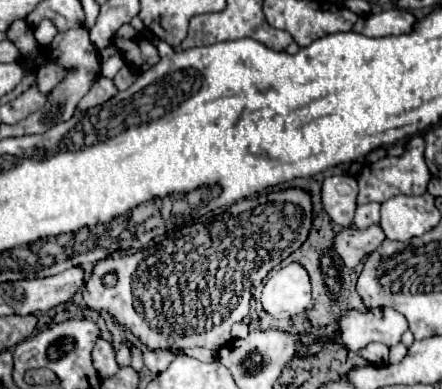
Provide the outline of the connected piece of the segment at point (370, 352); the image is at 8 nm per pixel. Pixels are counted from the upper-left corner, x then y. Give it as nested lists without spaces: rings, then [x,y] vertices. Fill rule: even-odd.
[[[370,343],[370,345],[366,345],[366,347],[360,351],[360,355],[362,355],[368,363],[372,363],[372,365],[384,365],[384,363],[388,361],[386,347],[384,347],[382,343]]]

